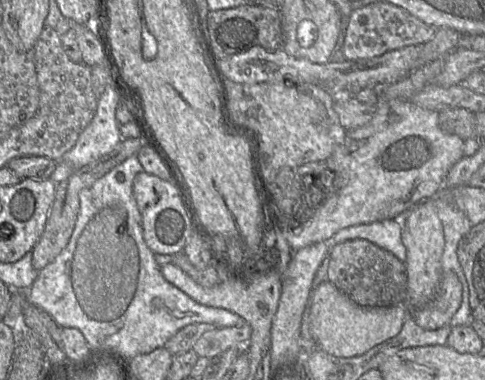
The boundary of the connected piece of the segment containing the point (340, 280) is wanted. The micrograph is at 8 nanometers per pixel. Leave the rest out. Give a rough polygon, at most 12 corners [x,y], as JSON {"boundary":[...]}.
{"boundary":[[363,239],[330,248],[327,280],[362,308],[404,304],[405,263]]}

